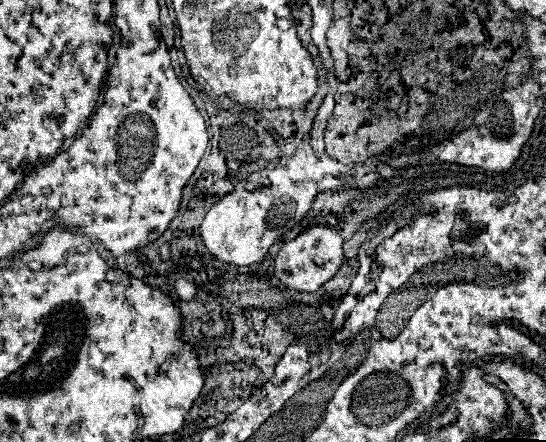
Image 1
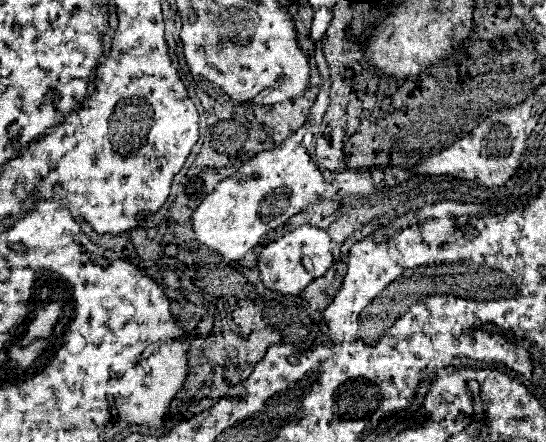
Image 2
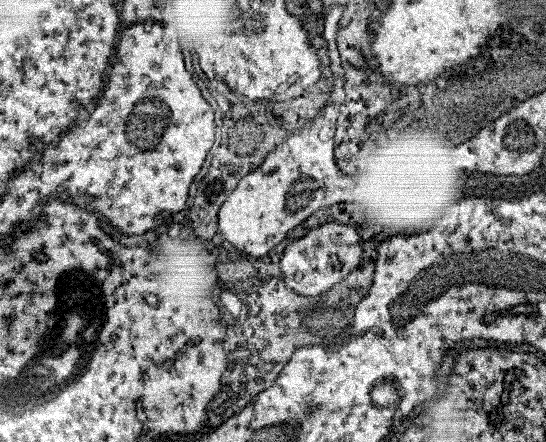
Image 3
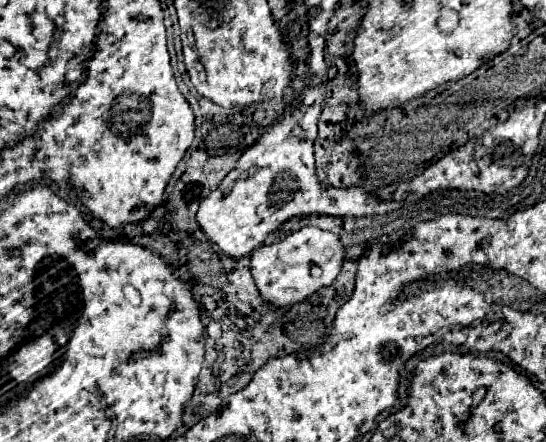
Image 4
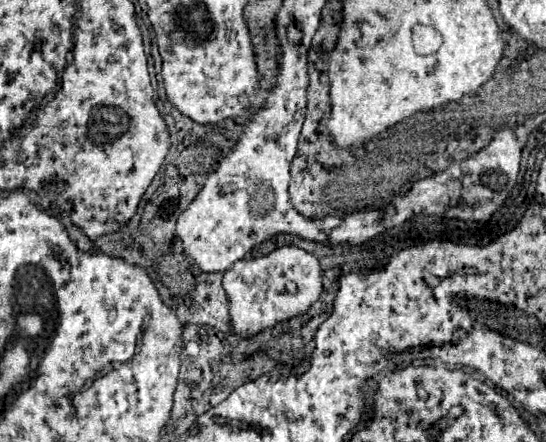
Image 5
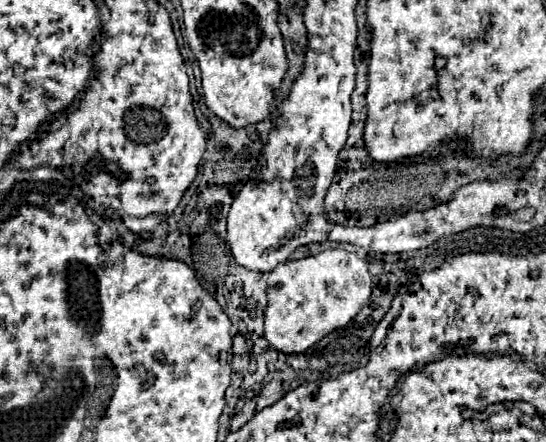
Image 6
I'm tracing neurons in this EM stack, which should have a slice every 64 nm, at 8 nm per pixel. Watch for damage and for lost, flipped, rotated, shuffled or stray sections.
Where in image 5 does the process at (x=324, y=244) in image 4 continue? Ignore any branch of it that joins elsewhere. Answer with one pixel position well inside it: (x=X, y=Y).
(x=264, y=291)

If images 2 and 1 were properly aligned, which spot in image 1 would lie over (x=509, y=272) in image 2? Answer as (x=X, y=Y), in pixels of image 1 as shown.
(x=524, y=260)

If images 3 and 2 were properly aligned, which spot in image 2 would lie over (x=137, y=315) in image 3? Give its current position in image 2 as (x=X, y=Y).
(x=111, y=311)

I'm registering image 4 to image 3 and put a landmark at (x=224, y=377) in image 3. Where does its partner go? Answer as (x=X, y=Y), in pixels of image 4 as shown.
(x=195, y=376)

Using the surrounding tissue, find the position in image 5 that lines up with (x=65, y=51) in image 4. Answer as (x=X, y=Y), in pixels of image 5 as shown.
(x=44, y=65)

